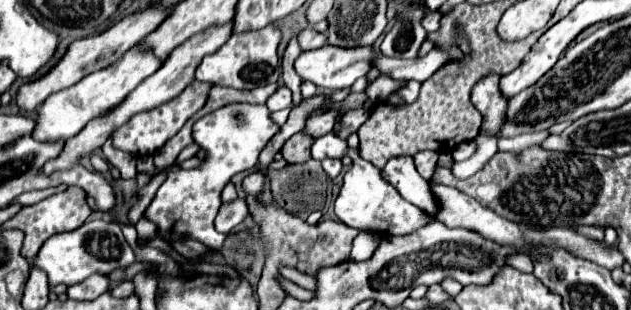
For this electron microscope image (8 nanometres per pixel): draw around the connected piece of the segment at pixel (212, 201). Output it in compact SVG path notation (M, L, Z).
M253 103L223 105L213 113L197 119L193 125L193 141L206 151L203 163L189 171L169 171L145 215L157 225L159 233L167 241L193 237L209 249L217 251L227 239L227 235L217 233L213 227L221 205L221 191L235 173L255 167L265 143L277 133L277 129L279 127L271 119L267 105Z

